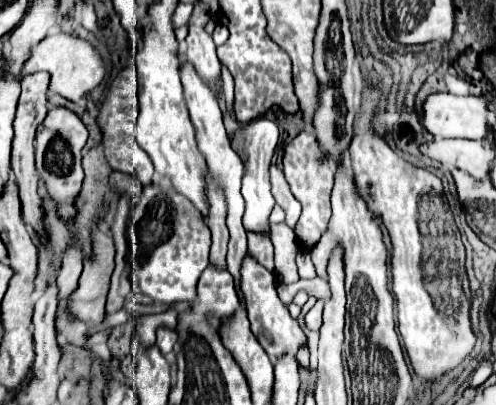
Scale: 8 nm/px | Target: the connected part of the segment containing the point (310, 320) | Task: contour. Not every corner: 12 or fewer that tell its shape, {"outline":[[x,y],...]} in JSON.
{"outline":[[317,299],[305,315],[307,327],[319,331],[323,299]]}

